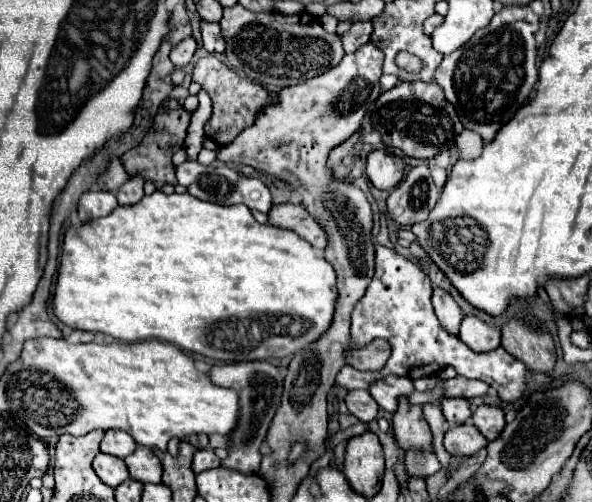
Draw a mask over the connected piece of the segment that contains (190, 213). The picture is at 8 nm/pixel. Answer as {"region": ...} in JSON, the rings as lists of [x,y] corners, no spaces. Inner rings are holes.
{"region":[[[156,189],[152,195],[144,195],[140,199],[140,203],[134,203],[134,205],[126,205],[126,207],[116,207],[110,215],[106,217],[100,217],[100,219],[90,219],[86,223],[80,225],[80,229],[76,227],[68,227],[66,229],[66,237],[64,237],[64,243],[62,243],[62,257],[60,257],[60,267],[58,267],[58,279],[56,279],[56,291],[54,291],[54,299],[52,299],[52,309],[54,309],[54,315],[68,327],[72,329],[82,329],[82,331],[102,331],[106,335],[112,335],[120,341],[146,341],[146,339],[158,339],[158,341],[166,341],[166,343],[172,343],[188,353],[196,353],[196,355],[202,355],[202,357],[208,357],[208,359],[216,359],[216,361],[262,361],[262,359],[272,359],[278,355],[278,359],[290,355],[290,353],[296,353],[298,349],[310,345],[314,339],[318,339],[332,323],[332,313],[334,313],[334,303],[336,303],[336,275],[334,275],[334,269],[330,267],[330,263],[326,263],[326,259],[322,255],[318,255],[314,251],[314,247],[310,247],[310,243],[306,243],[304,239],[300,239],[296,233],[292,231],[284,231],[284,229],[278,229],[278,227],[272,227],[270,223],[266,225],[260,225],[248,207],[222,207],[222,205],[216,205],[216,203],[208,203],[208,201],[200,201],[200,199],[194,199],[190,193],[184,193],[184,195],[178,195],[178,193],[172,193],[172,195],[166,195],[162,193],[160,189]],[[236,315],[236,329],[220,329],[222,323],[230,321],[228,317],[234,317]]]}

